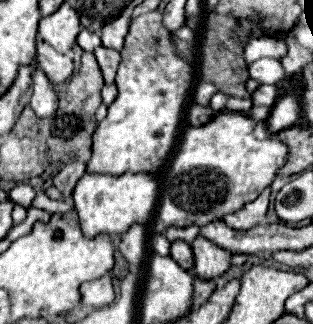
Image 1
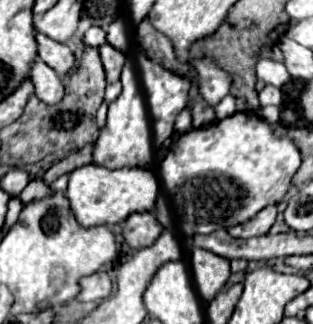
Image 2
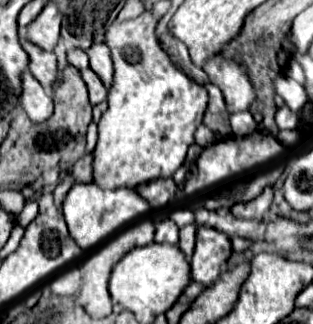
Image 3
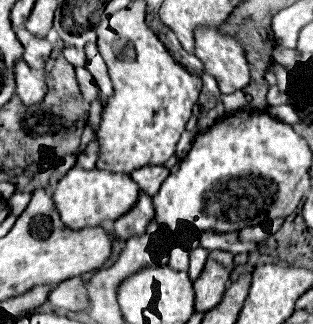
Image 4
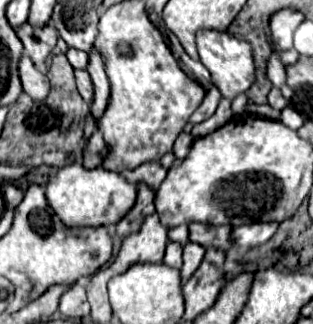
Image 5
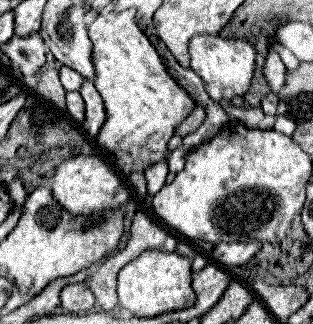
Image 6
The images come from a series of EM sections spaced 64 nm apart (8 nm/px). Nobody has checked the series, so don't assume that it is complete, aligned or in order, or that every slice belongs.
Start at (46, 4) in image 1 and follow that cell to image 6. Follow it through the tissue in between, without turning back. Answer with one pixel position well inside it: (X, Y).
(1, 30)

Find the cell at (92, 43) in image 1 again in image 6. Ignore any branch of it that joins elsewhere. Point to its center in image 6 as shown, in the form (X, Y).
(71, 79)

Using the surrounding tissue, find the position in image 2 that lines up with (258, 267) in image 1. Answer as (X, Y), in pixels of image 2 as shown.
(261, 272)

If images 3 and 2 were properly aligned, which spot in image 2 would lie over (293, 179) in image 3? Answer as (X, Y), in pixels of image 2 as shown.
(299, 205)

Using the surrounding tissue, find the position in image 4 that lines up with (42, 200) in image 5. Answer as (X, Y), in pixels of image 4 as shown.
(46, 205)

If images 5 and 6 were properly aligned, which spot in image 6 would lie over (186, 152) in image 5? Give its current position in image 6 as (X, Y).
(177, 165)

